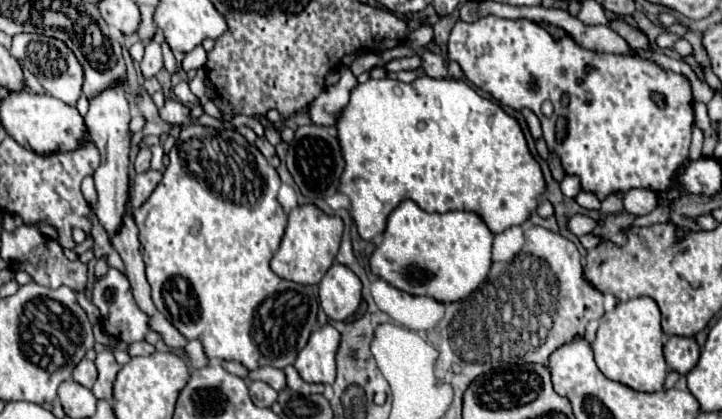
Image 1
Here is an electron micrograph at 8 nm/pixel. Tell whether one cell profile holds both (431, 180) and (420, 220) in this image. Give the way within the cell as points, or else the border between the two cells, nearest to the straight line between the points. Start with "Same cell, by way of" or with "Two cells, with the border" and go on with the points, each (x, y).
Two cells, with the border (379, 239), (386, 230), (390, 213), (405, 200), (412, 200), (420, 209), (432, 213), (444, 214), (448, 211), (457, 210), (476, 212), (495, 234)

